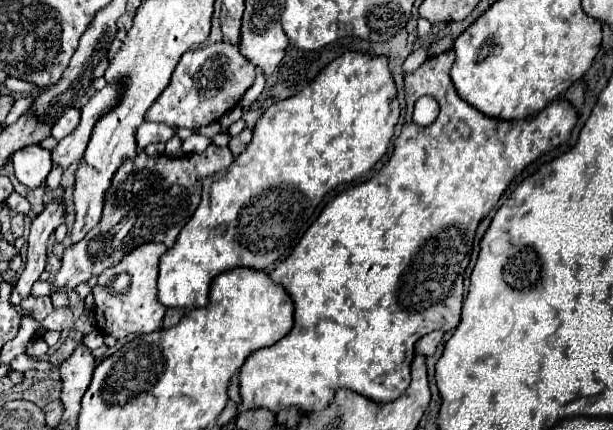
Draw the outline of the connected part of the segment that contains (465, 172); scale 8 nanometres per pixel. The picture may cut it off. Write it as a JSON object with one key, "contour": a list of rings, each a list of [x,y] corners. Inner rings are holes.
{"contour":[[[453,50],[439,54],[435,58],[425,60],[413,74],[405,76],[405,106],[407,106],[407,114],[405,114],[405,124],[403,130],[399,134],[399,138],[395,140],[395,148],[393,154],[389,158],[389,162],[365,184],[359,184],[347,192],[341,192],[335,200],[331,200],[319,214],[319,218],[309,226],[309,230],[303,234],[303,238],[299,240],[299,244],[293,248],[293,252],[289,254],[287,260],[283,260],[269,276],[275,284],[283,286],[285,292],[291,296],[293,304],[295,304],[295,326],[293,330],[277,344],[261,348],[259,352],[253,352],[245,364],[241,366],[239,372],[239,392],[241,392],[241,404],[239,404],[239,414],[247,412],[247,410],[255,410],[255,408],[267,408],[273,414],[287,410],[291,406],[299,408],[303,414],[313,414],[319,410],[325,410],[327,404],[333,402],[333,396],[337,390],[341,388],[349,388],[357,394],[363,394],[365,398],[369,398],[375,404],[389,404],[391,400],[397,400],[399,396],[403,396],[403,392],[407,390],[409,382],[411,382],[411,362],[413,362],[413,344],[433,332],[433,330],[453,330],[459,324],[459,316],[461,316],[461,304],[463,304],[463,274],[461,272],[453,272],[453,268],[457,264],[469,264],[469,256],[471,256],[471,246],[473,246],[473,238],[475,238],[475,230],[479,226],[479,222],[495,208],[495,204],[499,202],[499,198],[503,196],[503,192],[507,190],[507,186],[535,160],[539,160],[541,156],[545,156],[547,152],[551,152],[553,148],[557,148],[561,142],[567,142],[575,122],[577,122],[577,112],[575,108],[565,102],[565,100],[555,100],[549,104],[549,108],[541,110],[537,116],[533,118],[525,118],[525,120],[513,120],[513,122],[503,122],[503,120],[491,120],[487,116],[483,116],[479,110],[471,108],[465,100],[459,98],[459,94],[455,92],[451,78],[449,78],[449,70],[453,64]],[[421,96],[433,96],[439,106],[439,118],[429,124],[429,126],[417,126],[411,120],[413,114],[413,104],[417,98]]]}

